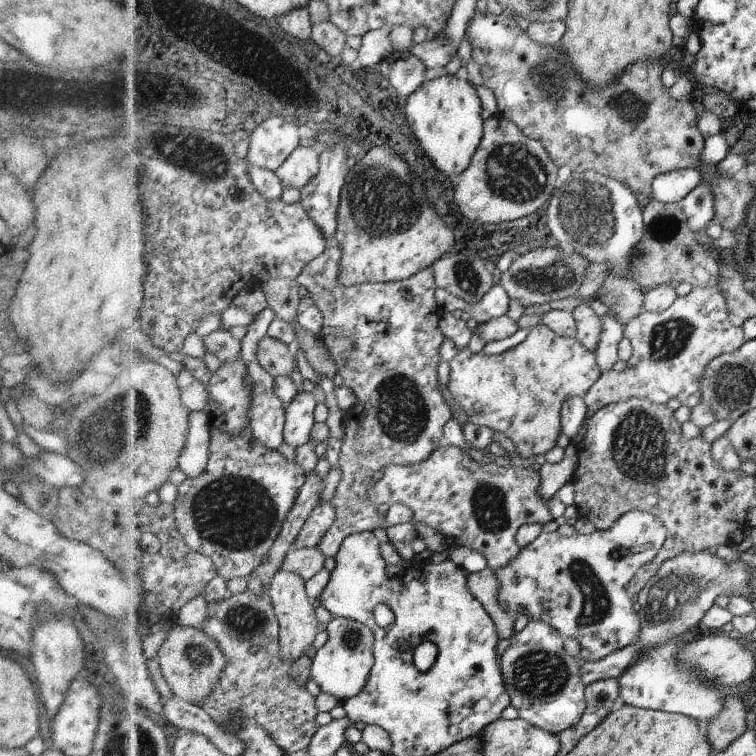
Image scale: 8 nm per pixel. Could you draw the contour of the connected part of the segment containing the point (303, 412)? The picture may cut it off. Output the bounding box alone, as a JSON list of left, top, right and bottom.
[285,391,318,449]

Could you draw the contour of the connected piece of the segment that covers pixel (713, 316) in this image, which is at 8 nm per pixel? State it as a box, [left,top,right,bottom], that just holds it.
[583,286,746,413]

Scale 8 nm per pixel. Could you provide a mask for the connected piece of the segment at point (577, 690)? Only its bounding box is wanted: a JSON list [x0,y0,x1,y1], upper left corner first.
[501,621,588,734]

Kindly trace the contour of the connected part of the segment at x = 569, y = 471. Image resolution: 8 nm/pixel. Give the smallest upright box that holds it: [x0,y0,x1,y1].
[538,444,578,500]

